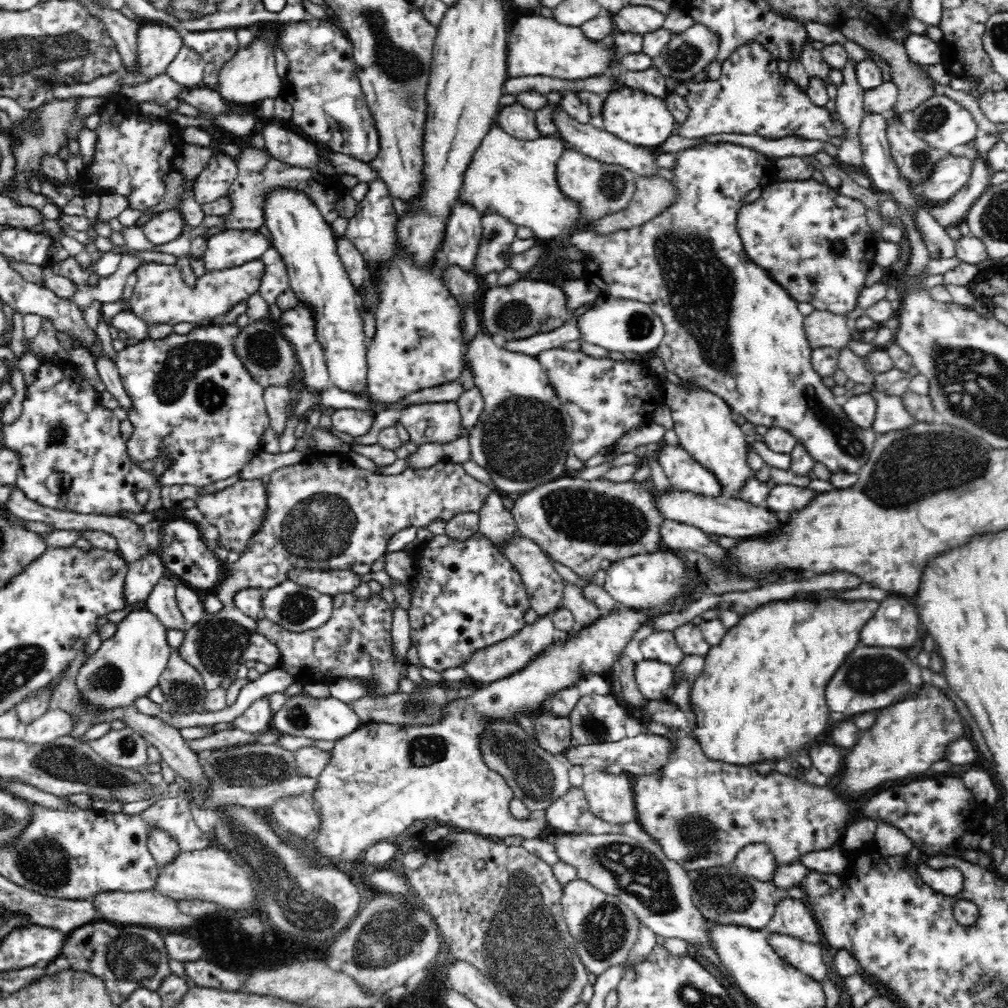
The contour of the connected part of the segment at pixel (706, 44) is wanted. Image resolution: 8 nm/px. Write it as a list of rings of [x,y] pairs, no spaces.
[[[694,23],[683,32],[672,33],[660,54],[650,58],[650,67],[663,78],[684,82],[705,70],[715,60],[716,52],[718,38],[714,31],[710,33],[704,25]]]

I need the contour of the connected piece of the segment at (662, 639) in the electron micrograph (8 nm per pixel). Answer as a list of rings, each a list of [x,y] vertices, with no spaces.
[[[672,631],[653,633],[641,640],[638,648],[644,659],[657,660],[673,667],[685,657]]]

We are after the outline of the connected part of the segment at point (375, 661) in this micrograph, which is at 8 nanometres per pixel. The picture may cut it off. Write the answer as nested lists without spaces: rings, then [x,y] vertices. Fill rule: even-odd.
[[[346,591],[336,594],[331,598],[331,616],[326,623],[306,631],[288,631],[286,628],[261,616],[255,620],[257,632],[260,636],[274,644],[279,652],[279,660],[275,665],[292,676],[293,682],[302,684],[332,684],[334,681],[358,681],[360,686],[365,686],[370,698],[389,697],[390,694],[398,694],[401,691],[401,682],[408,680],[406,668],[408,659],[406,655],[397,654],[396,642],[393,642],[393,611],[388,602],[382,596],[372,594],[368,599],[354,595],[354,592]]]

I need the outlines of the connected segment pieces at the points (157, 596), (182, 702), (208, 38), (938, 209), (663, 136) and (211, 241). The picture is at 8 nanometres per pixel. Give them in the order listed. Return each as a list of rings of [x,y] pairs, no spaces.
[[[168,574],[158,582],[158,585],[152,590],[150,598],[146,603],[146,608],[156,619],[169,630],[182,630],[188,632],[190,625],[185,622],[181,610],[177,605],[175,596],[176,579]]]
[[[178,650],[170,654],[158,684],[170,708],[182,713],[204,713],[202,706],[209,692],[202,683],[202,675],[181,657]]]
[[[235,29],[188,31],[181,37],[182,46],[192,49],[206,62],[203,86],[212,89],[215,86],[214,80],[220,74],[220,66],[239,51]]]
[[[978,151],[978,158],[972,161],[971,176],[966,183],[948,202],[942,206],[925,205],[930,215],[942,227],[959,226],[964,222],[970,208],[985,192],[990,184],[990,172],[984,153]]]
[[[621,87],[606,94],[601,109],[604,130],[614,134],[615,138],[628,142],[632,146],[657,150],[672,135],[675,119],[666,100],[657,98],[637,89]]]
[[[228,230],[207,239],[203,254],[206,273],[234,268],[256,258],[272,244],[260,231]]]

